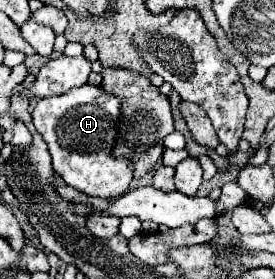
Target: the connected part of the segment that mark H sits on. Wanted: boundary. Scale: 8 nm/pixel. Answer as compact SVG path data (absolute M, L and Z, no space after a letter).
M85 84L73 88L61 96L43 98L33 110L33 124L37 132L49 146L53 160L53 170L65 180L65 184L77 188L87 196L97 198L119 198L127 192L133 168L129 160L115 160L111 148L115 142L115 124L119 120L121 100L113 94L107 94L101 86Z

